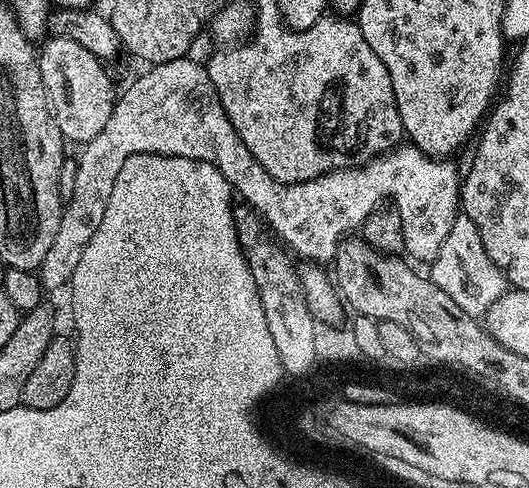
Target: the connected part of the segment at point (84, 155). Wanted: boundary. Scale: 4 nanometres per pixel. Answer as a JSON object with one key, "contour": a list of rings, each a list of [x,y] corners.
{"contour":[[[186,56],[183,58],[171,60],[170,63],[159,63],[157,65],[150,65],[145,68],[141,75],[126,88],[125,91],[121,90],[116,95],[116,102],[111,116],[108,117],[107,124],[103,127],[103,132],[98,132],[95,138],[80,147],[81,155],[76,155],[77,171],[75,173],[75,192],[72,193],[71,198],[63,202],[63,209],[61,211],[61,219],[59,220],[59,232],[55,232],[55,244],[51,244],[51,249],[48,250],[47,256],[43,259],[43,264],[39,268],[39,277],[42,287],[46,291],[57,290],[60,288],[68,287],[71,276],[75,272],[75,268],[79,264],[79,260],[83,256],[83,248],[87,248],[87,244],[91,244],[91,236],[95,236],[96,229],[99,228],[100,221],[103,220],[103,212],[107,212],[107,200],[111,200],[111,188],[115,184],[115,180],[119,176],[119,168],[123,168],[123,164],[133,154],[162,154],[163,156],[183,156],[187,160],[203,160],[207,164],[211,164],[215,168],[219,168],[219,172],[223,172],[223,176],[228,180],[230,186],[233,187],[234,195],[244,205],[252,206],[258,214],[261,215],[266,226],[270,231],[294,255],[298,254],[299,257],[305,258],[301,260],[308,260],[313,264],[329,264],[332,263],[333,257],[337,254],[337,247],[341,245],[346,236],[352,235],[362,224],[367,220],[367,216],[372,210],[378,209],[382,205],[381,198],[385,198],[389,193],[393,196],[391,202],[392,209],[399,212],[399,220],[403,224],[403,244],[405,245],[404,253],[410,259],[418,258],[419,261],[425,262],[424,264],[432,264],[435,256],[439,256],[439,248],[443,248],[443,240],[447,240],[447,232],[451,232],[451,224],[455,224],[457,215],[459,213],[459,203],[461,201],[461,184],[462,179],[459,177],[459,170],[452,166],[452,161],[443,158],[433,158],[429,154],[424,154],[417,146],[412,144],[401,144],[396,148],[389,151],[384,155],[383,163],[389,170],[376,170],[378,163],[376,161],[366,162],[364,166],[350,168],[348,170],[332,170],[326,174],[321,174],[317,178],[312,178],[306,182],[280,182],[275,180],[275,176],[271,176],[271,172],[267,172],[267,168],[263,168],[263,164],[259,164],[259,160],[255,160],[255,156],[251,156],[251,152],[247,152],[247,144],[243,144],[243,140],[239,140],[239,132],[235,132],[235,128],[231,124],[231,120],[227,120],[227,112],[223,112],[223,104],[219,100],[219,96],[215,92],[215,84],[211,84],[211,76],[208,69],[204,65],[201,66],[197,62],[192,62],[192,57]]]}

